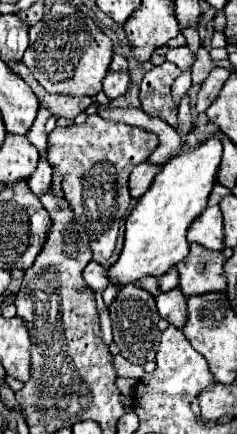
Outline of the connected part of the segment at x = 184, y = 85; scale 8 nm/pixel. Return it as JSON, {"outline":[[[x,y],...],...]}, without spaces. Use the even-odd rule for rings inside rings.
{"outline":[[[185,70],[185,72],[175,80],[175,84],[173,84],[173,100],[175,100],[175,104],[179,104],[181,96],[183,96],[185,92],[189,92],[189,90],[191,90],[191,70]]]}

